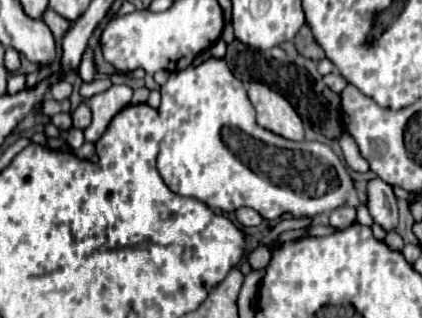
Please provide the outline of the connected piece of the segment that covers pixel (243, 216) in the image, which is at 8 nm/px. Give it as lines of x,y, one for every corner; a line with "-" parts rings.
240,208
240,210
236,210
236,218
238,218
238,222
242,224
242,226
246,226
246,228
252,228
252,226
258,226
260,222
262,222
262,216
254,210
254,208

